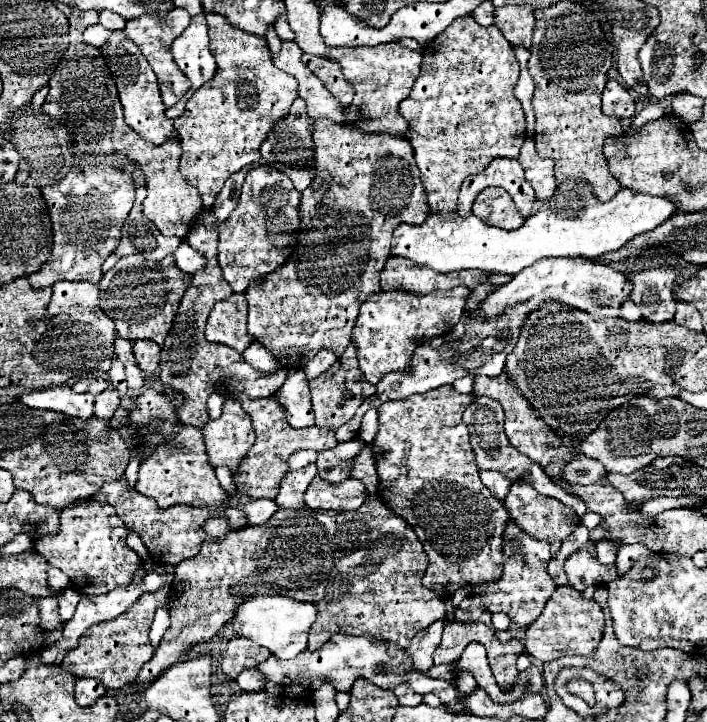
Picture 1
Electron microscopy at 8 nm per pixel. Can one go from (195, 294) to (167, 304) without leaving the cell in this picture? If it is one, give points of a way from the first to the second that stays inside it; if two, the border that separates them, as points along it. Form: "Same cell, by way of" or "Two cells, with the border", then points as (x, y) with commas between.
Two cells, with the border (162, 345), (171, 331), (179, 302), (185, 290), (190, 286), (190, 275)

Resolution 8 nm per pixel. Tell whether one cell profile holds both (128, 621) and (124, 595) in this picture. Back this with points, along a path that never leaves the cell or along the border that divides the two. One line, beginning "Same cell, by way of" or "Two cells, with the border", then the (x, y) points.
Two cells, with the border (78, 643), (78, 639), (92, 626), (118, 618), (123, 612), (130, 610), (143, 594), (155, 593), (157, 590), (162, 589), (163, 586), (170, 587)

